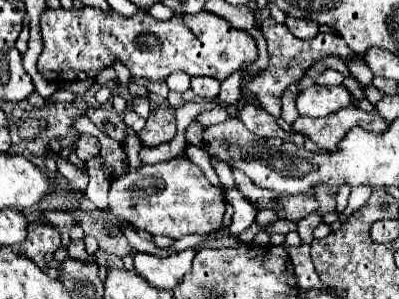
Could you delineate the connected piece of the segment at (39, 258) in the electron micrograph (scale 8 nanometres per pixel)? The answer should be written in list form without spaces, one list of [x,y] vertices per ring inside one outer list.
[[[42,223],[28,225],[28,237],[18,245],[18,251],[30,257],[40,269],[48,269],[48,263],[54,259],[54,251],[60,247],[60,231]]]

